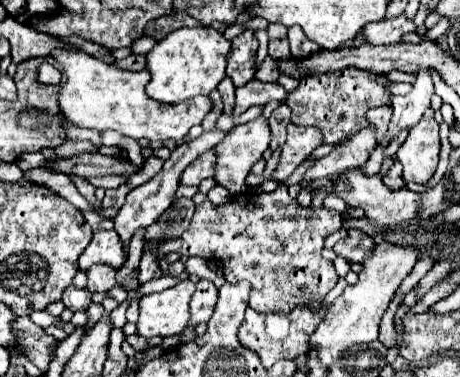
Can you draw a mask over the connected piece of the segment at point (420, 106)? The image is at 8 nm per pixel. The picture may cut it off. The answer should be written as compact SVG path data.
M421 70L417 74L417 80L413 84L413 90L407 96L393 96L393 118L389 122L391 136L397 136L399 130L407 126L415 126L423 112L429 108L429 100L433 96L433 80L427 70Z

